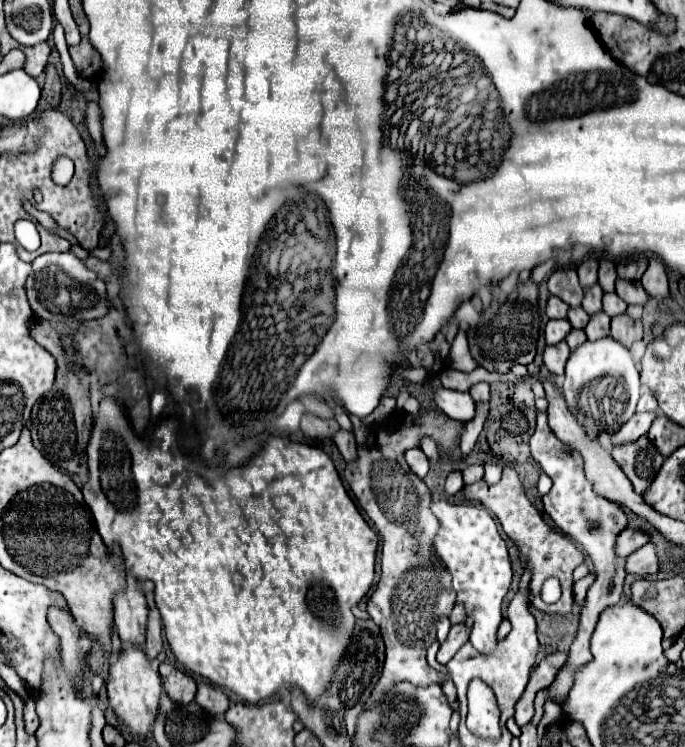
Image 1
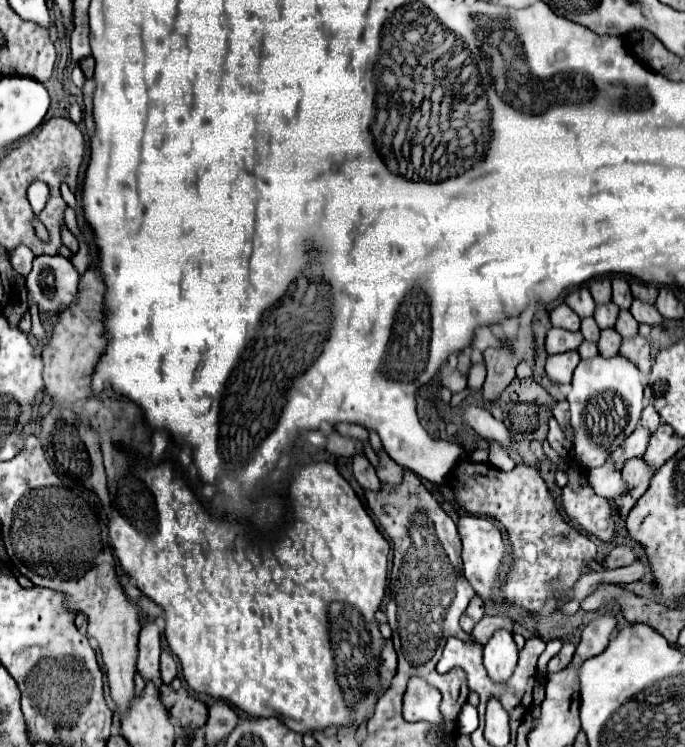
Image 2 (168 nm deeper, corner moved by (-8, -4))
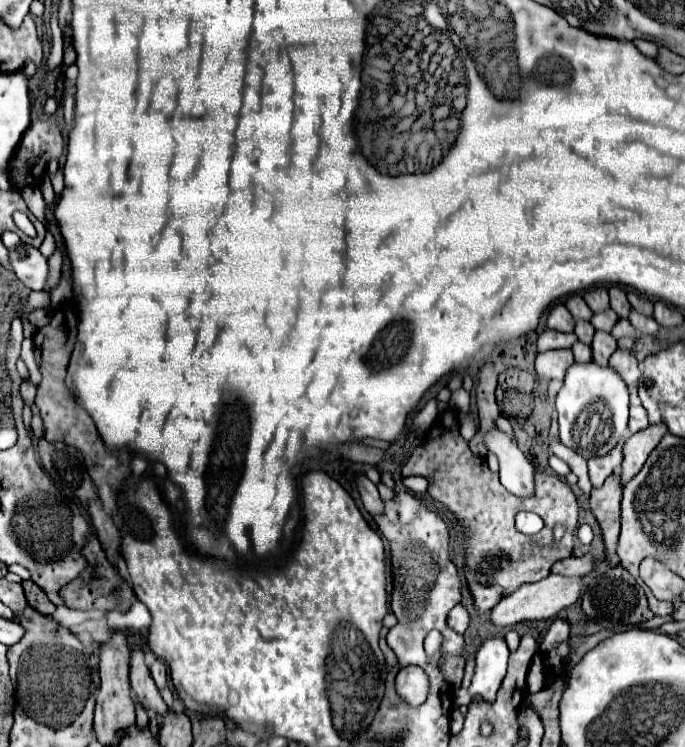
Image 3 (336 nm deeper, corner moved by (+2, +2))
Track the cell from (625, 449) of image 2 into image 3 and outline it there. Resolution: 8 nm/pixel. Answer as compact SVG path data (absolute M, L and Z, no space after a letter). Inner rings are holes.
M626 432L626 434L622 436L622 440L612 448L612 452L606 454L604 458L590 458L590 460L588 460L588 470L590 470L592 486L602 486L604 480L606 480L616 468L620 468L620 464L622 464L622 446L624 446L624 442L626 442L628 436L630 436L630 434Z

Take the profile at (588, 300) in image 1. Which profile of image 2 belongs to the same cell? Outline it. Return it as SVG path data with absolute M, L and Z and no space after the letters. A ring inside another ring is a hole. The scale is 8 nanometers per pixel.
M610 302L610 304L604 304L604 306L598 306L598 308L596 308L594 320L598 322L598 326L600 326L602 330L614 328L614 326L616 326L616 320L618 320L618 312L620 312L620 308L618 308L614 302Z

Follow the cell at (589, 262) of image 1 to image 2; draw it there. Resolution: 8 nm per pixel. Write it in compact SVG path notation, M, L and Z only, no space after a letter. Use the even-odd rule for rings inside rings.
M600 278L590 282L590 294L596 304L608 304L612 300L612 288L610 288L610 278Z

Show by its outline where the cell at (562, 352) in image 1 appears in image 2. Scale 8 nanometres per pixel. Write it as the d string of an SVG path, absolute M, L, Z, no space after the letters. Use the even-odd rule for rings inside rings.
M576 350L548 356L548 360L546 360L546 374L548 374L548 378L550 378L552 382L570 384L572 372L574 372L574 368L578 366L578 362L580 362L580 356L578 356Z

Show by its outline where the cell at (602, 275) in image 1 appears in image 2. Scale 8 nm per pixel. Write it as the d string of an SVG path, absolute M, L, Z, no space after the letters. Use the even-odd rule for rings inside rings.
M614 278L612 280L612 288L614 288L614 294L612 294L612 302L618 304L618 308L622 310L628 310L630 304L632 304L632 294L630 294L630 286L628 286L628 280L626 278Z

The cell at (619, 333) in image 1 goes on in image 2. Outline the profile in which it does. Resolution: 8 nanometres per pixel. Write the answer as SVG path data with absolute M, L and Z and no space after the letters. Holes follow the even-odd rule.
M636 336L630 340L622 340L620 356L630 360L642 374L650 372L650 344L646 338Z

